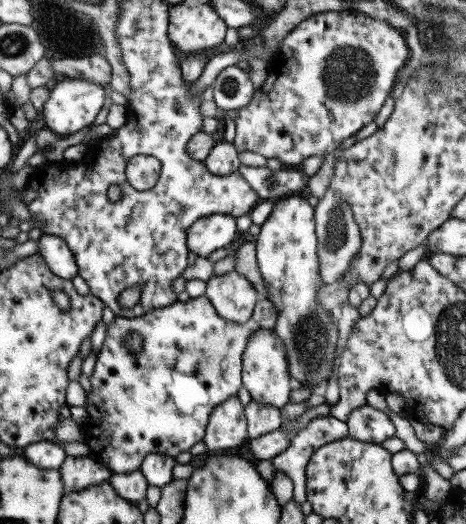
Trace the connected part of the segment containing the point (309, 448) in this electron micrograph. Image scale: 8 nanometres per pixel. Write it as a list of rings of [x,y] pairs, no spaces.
[[[318,417],[307,423],[304,429],[290,440],[290,446],[273,461],[278,470],[283,471],[292,482],[292,500],[297,505],[305,501],[305,467],[316,449],[348,436],[345,422],[333,417]]]

